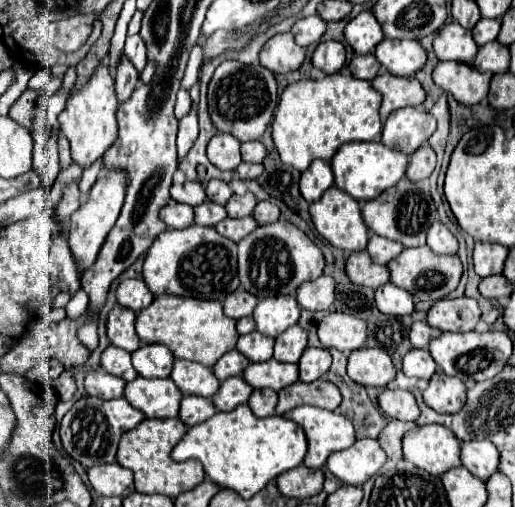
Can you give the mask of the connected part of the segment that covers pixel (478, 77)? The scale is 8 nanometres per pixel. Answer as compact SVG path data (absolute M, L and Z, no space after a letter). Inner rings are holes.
M440 61L434 67L434 83L452 93L458 103L476 105L488 95L490 73L480 73L472 65L458 61Z

